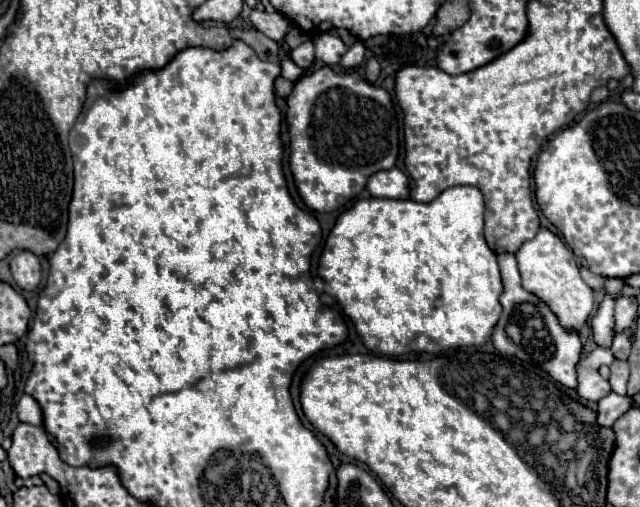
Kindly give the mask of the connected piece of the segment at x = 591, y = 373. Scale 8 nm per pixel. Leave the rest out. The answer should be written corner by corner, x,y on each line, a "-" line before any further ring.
595,348
587,358
583,358
577,366
577,374
579,374
579,386
577,392
581,398
591,400
591,402
599,402
601,398
605,398
605,394
609,394
609,382
605,378
599,376
597,368
601,364
613,364
613,352
611,348

